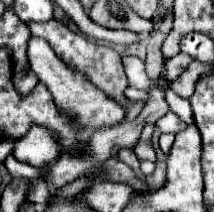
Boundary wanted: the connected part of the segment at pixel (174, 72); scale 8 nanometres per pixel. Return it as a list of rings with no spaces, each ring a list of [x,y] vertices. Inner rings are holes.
[[[182,54],[182,56],[176,56],[176,60],[170,60],[166,64],[166,70],[168,70],[166,76],[168,76],[168,80],[176,80],[188,68],[190,62],[194,62],[194,58],[190,54]]]

